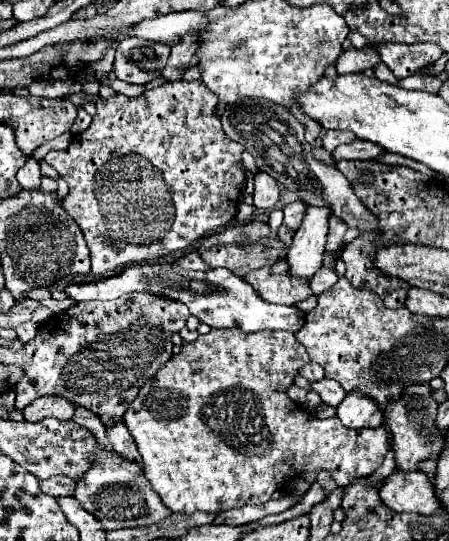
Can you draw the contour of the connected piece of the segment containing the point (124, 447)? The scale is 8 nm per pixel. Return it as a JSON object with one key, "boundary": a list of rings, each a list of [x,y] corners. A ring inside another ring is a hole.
{"boundary":[[[124,422],[112,424],[112,428],[108,428],[106,434],[108,434],[108,440],[110,440],[114,452],[118,452],[124,460],[132,460],[138,466],[142,466],[142,460],[136,452],[136,444],[134,444],[132,436],[128,436],[128,428],[124,428]]]}

